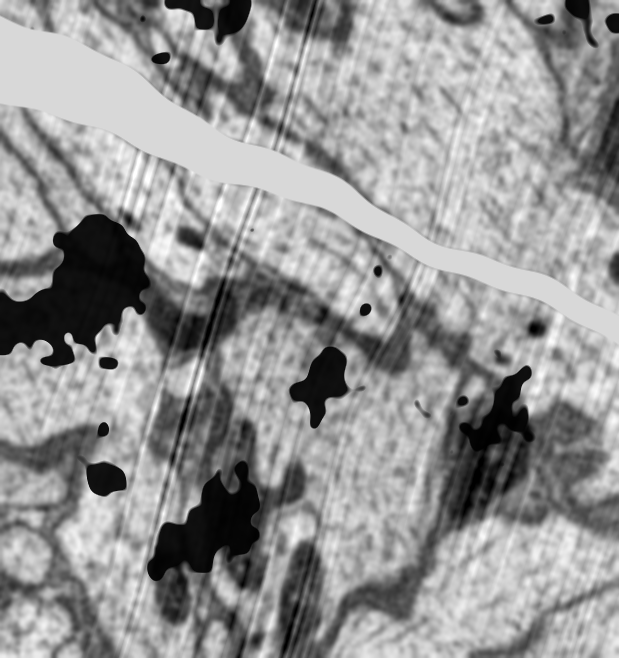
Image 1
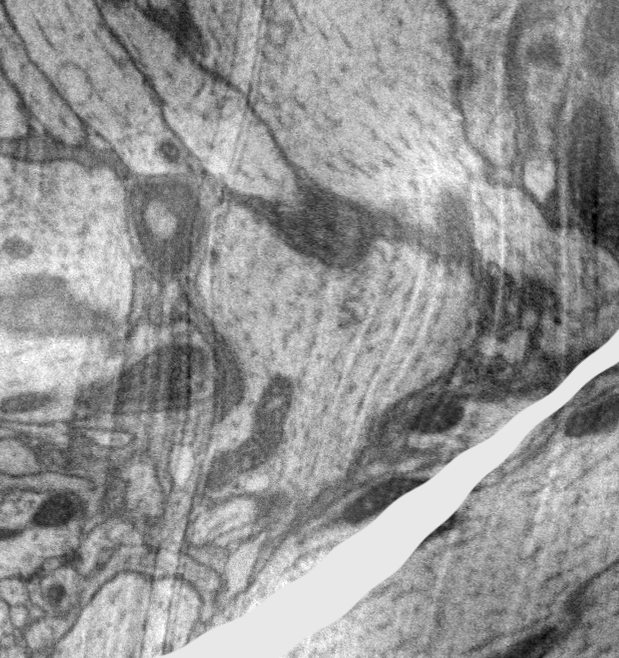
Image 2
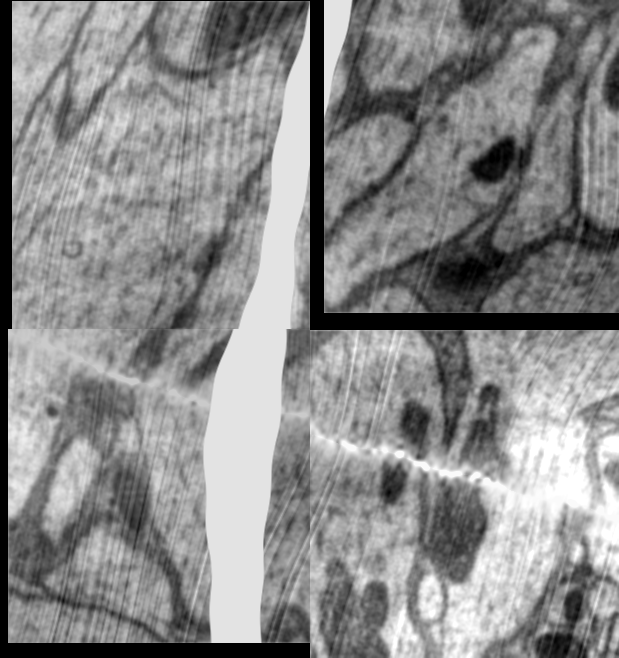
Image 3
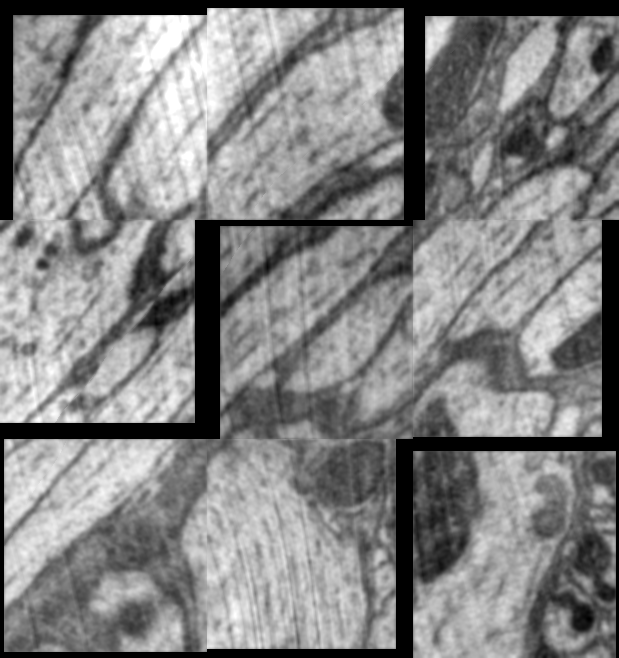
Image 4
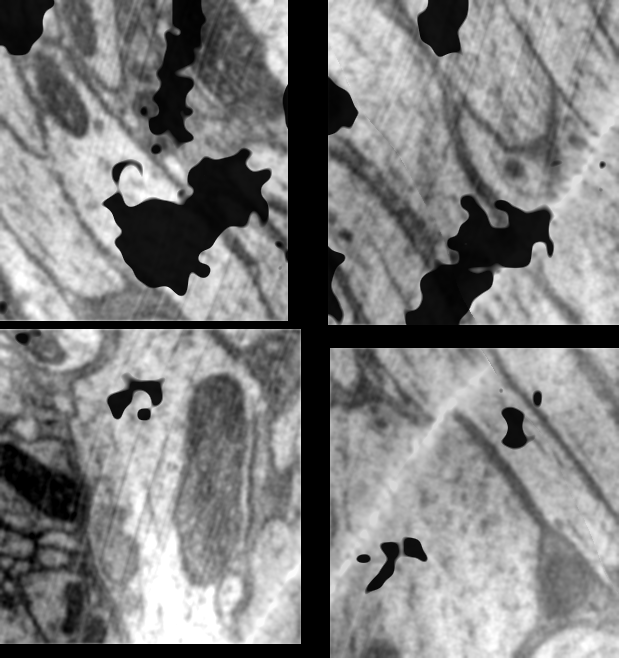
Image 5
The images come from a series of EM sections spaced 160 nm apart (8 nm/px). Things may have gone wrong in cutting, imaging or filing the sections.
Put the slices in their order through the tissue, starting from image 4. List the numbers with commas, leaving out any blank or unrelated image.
4, 5, 3, 1, 2

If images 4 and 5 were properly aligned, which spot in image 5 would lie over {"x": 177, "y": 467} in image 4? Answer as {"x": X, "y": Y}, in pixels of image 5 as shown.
{"x": 525, "y": 522}

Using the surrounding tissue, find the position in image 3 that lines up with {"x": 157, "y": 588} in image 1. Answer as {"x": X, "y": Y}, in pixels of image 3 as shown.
{"x": 459, "y": 516}

